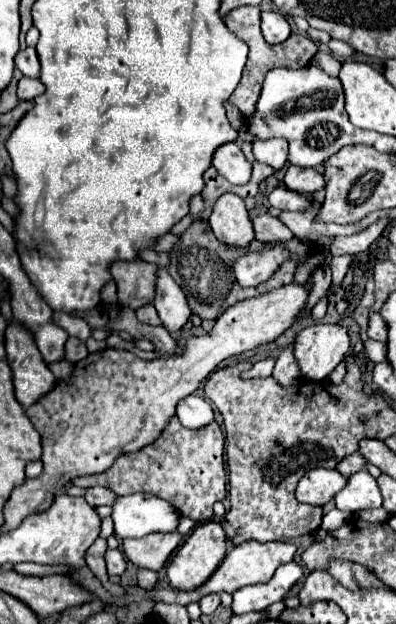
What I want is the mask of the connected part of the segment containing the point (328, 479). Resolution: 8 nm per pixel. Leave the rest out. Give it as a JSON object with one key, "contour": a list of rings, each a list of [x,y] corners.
{"contour":[[[311,469],[297,483],[295,497],[299,503],[309,505],[325,505],[329,503],[337,491],[345,487],[347,479],[337,469]]]}

